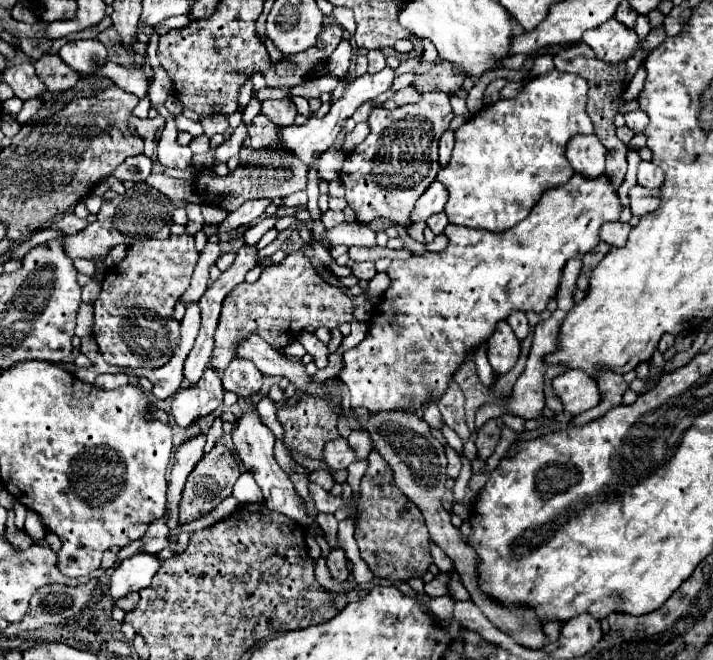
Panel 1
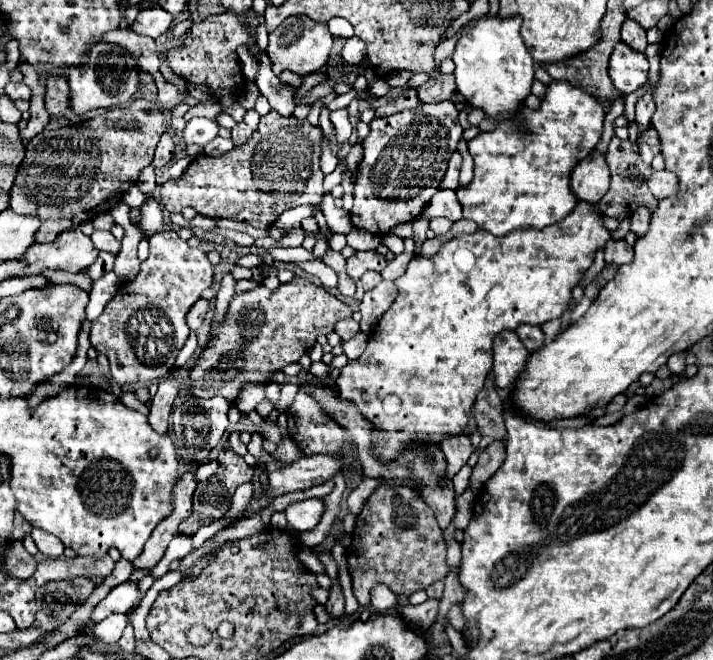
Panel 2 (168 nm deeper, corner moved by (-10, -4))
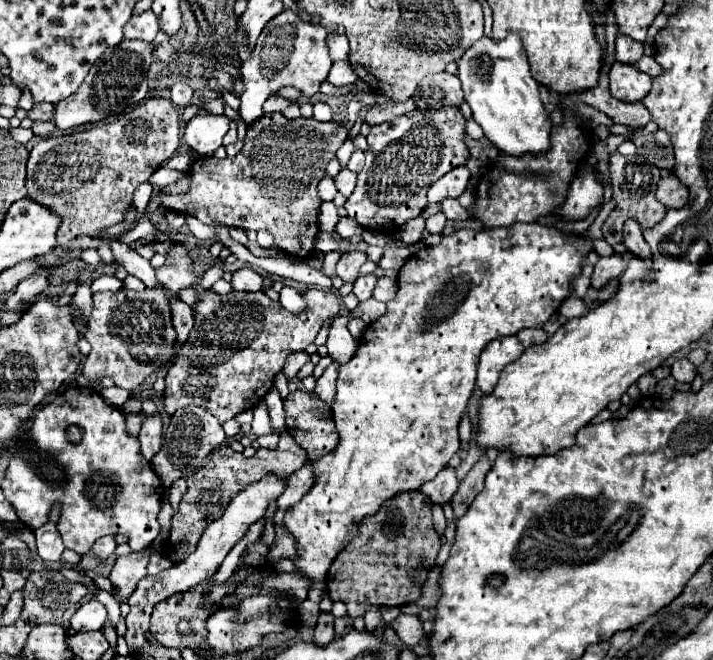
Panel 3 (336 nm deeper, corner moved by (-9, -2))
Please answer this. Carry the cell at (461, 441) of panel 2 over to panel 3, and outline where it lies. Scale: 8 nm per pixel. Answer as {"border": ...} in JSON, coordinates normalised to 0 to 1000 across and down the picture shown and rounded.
{"border":[[[621,708],[621,714],[616,714],[610,726],[593,732],[588,738],[588,744],[596,747],[599,753],[604,753],[607,762],[627,762],[638,750],[641,738],[644,738],[644,729],[641,729],[638,711]]]}

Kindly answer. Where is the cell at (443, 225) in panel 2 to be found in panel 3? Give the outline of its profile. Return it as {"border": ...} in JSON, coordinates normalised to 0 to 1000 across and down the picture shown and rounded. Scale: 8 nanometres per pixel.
{"border":[[[613,323],[613,326],[604,326],[602,332],[599,332],[599,341],[596,341],[596,347],[602,350],[602,353],[619,353],[621,350],[621,344],[624,344],[624,335],[627,335],[627,329],[624,329],[624,323]]]}

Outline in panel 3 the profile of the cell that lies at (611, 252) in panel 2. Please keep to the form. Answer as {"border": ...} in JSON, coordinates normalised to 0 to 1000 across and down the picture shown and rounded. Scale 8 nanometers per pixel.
{"border":[[[860,383],[854,389],[843,389],[835,405],[832,405],[832,417],[829,417],[829,432],[832,435],[846,435],[854,423],[868,423],[868,417],[877,411],[879,398],[885,392],[885,383]]]}

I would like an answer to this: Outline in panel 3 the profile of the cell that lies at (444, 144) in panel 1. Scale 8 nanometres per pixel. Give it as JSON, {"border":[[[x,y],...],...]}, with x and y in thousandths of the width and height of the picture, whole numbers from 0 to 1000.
{"border":[[[638,253],[627,265],[621,265],[607,283],[599,289],[602,308],[619,308],[624,298],[644,298],[658,274],[658,256],[655,253]]]}

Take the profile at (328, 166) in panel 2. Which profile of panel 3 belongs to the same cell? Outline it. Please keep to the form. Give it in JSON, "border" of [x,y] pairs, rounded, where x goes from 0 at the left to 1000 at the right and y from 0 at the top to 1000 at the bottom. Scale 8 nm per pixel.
{"border":[[[456,265],[456,268],[447,274],[447,298],[450,298],[453,305],[464,305],[464,302],[470,298],[470,292],[473,292],[473,283],[470,283],[470,277],[467,277],[467,268]]]}

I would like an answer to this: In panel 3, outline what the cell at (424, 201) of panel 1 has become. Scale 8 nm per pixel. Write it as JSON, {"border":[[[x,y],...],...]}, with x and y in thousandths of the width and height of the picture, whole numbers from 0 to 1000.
{"border":[[[633,298],[630,302],[621,302],[619,314],[621,314],[621,323],[627,326],[627,332],[655,332],[658,329],[655,317],[647,314],[641,302],[633,302]]]}

